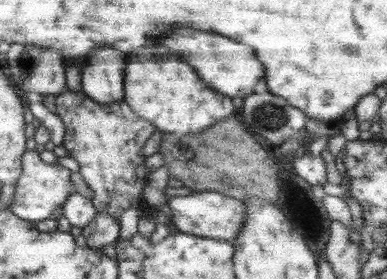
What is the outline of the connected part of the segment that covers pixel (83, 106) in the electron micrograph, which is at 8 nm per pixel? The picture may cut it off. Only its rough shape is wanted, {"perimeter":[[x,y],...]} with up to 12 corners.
{"perimeter":[[68,88],[62,145],[94,207],[119,222],[152,170],[158,128],[125,101]]}

